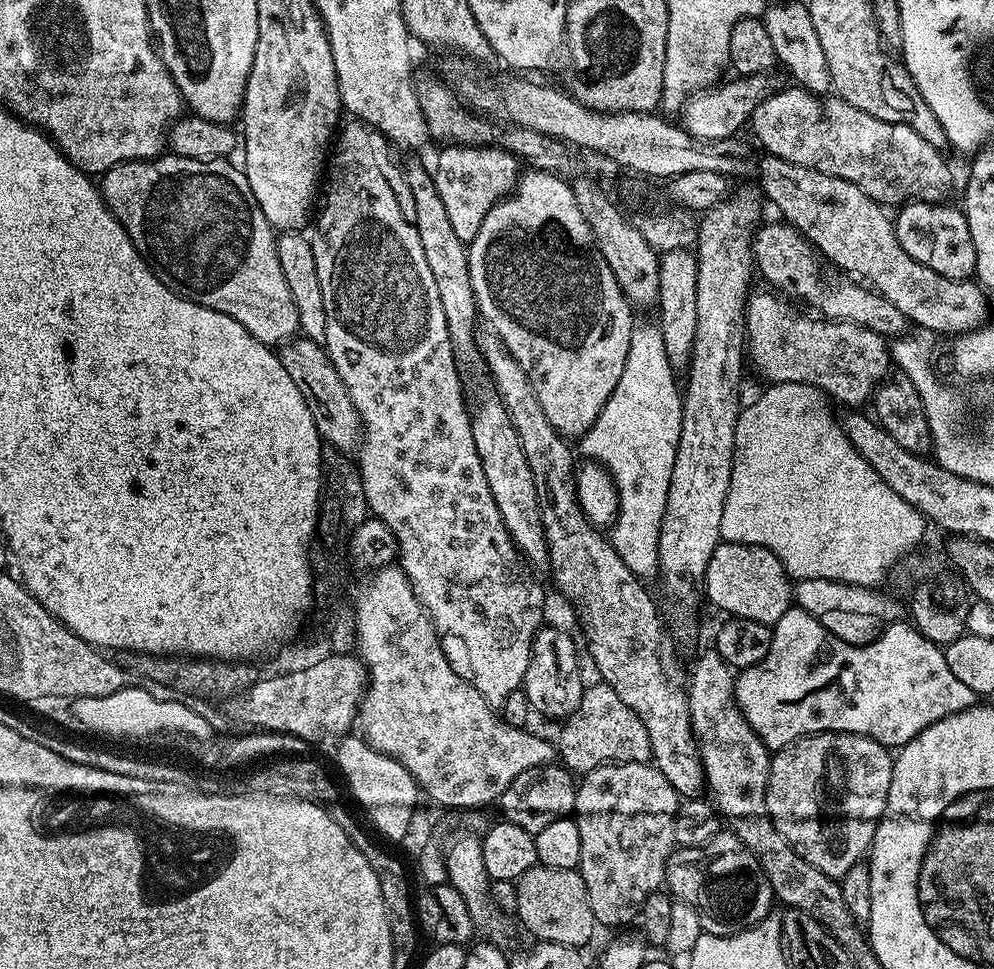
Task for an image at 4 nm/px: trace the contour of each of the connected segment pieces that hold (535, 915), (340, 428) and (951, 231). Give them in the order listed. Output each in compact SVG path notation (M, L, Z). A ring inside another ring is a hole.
M538 862L515 881L518 906L514 916L523 931L525 928L530 935L536 936L532 938L546 944L583 949L584 944L591 942L598 925L590 910L590 898L586 898L586 882L582 882L577 869L554 870Z
M296 338L285 343L278 355L282 366L286 366L286 374L290 374L290 382L298 386L298 394L302 394L310 410L310 418L314 418L321 441L344 454L351 453L351 448L353 451L362 439L360 415L354 408L354 402L350 402L350 394L346 386L342 386L342 378L338 378L338 370L332 365L327 351L317 341Z
M921 200L905 203L897 211L901 212L894 216L896 237L910 258L922 262L922 266L930 266L934 274L942 274L942 278L951 280L967 280L976 270L974 242L970 238L970 226L963 211L950 205L948 202L927 204Z

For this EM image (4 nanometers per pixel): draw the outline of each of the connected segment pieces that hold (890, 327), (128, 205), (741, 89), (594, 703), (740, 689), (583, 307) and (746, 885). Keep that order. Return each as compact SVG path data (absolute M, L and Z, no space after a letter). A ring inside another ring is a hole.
M787 222L779 223L765 223L754 236L755 267L759 275L761 272L773 284L769 284L773 289L779 290L785 297L797 296L798 299L813 304L820 311L817 313L821 317L865 324L867 328L885 338L899 338L909 331L908 317L902 314L902 310L898 310L898 306L894 306L894 302L890 302L879 292L869 290L848 278L840 278L844 280L837 284L824 280L820 273L821 257L811 242L801 234L799 228L794 228Z
M161 154L154 160L128 160L124 164L116 164L109 172L99 177L98 187L101 196L104 197L106 206L118 218L118 222L130 234L138 254L148 264L148 269L156 275L160 281L172 292L177 292L182 298L186 298L195 304L206 306L210 310L218 310L234 322L246 326L254 338L258 338L260 344L280 346L291 341L300 332L298 322L298 310L294 306L294 298L290 298L290 286L286 286L286 278L282 274L282 266L276 257L276 236L271 224L266 222L266 214L258 206L254 198L254 190L250 190L250 182L244 176L239 167L232 165L231 159L223 160L195 160L194 158L182 158L171 154Z
M761 74L758 76L740 76L729 84L721 83L709 90L697 92L687 99L682 108L684 122L682 128L695 140L713 141L735 137L740 127L749 123L752 112L766 98L780 91L782 81L776 74Z
M603 682L589 683L581 701L563 721L564 729L558 739L558 760L573 774L583 774L603 764L646 764L652 759L650 734L642 726L642 718L614 694Z
M795 606L790 607L788 612L782 614L782 618L779 618L776 625L772 628L770 654L766 654L766 658L762 658L762 662L743 669L735 677L735 692L736 701L746 718L746 722L750 722L750 726L758 734L758 738L762 738L762 742L770 750L786 748L800 739L801 736L812 736L816 732L849 732L855 736L869 736L871 740L884 745L889 750L899 750L903 748L906 742L910 742L917 736L919 732L926 730L926 726L930 726L950 714L958 714L967 708L975 708L978 703L976 692L970 690L970 686L964 685L963 682L958 682L958 678L954 678L953 672L950 671L950 666L946 666L943 647L927 640L911 623L897 622L889 624L869 644L847 644L842 642L842 638L830 634L830 630L826 630L826 626L822 626L820 620L815 620L813 616L806 614Z
M528 170L521 175L514 185L514 191L499 200L492 207L490 214L482 222L478 234L467 245L468 269L470 270L470 286L474 290L474 298L479 315L484 318L487 325L506 346L518 366L531 377L534 394L537 395L538 403L542 411L549 418L550 425L557 429L565 438L579 438L594 426L598 414L602 414L602 406L614 394L614 386L618 386L618 378L622 378L622 366L626 366L626 354L630 354L630 338L634 327L632 320L633 305L628 303L624 291L618 286L606 258L602 258L602 250L598 250L596 239L590 228L590 222L586 222L585 215L578 208L576 195L572 184L565 177L557 176L554 172L542 172L539 170Z
M732 830L717 832L701 848L673 851L668 861L666 888L679 903L694 906L701 929L715 936L752 928L773 911L772 887L758 858Z

